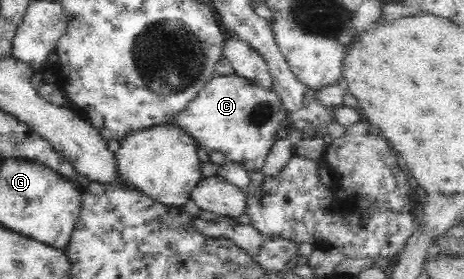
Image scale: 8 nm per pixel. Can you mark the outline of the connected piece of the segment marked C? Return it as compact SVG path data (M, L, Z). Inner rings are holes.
M233 73L211 77L184 109L177 116L171 117L165 126L185 132L194 139L197 146L203 146L209 151L217 150L227 161L239 163L248 171L263 168L267 154L275 143L277 124L281 124L288 115L282 100L273 90L257 88Z

